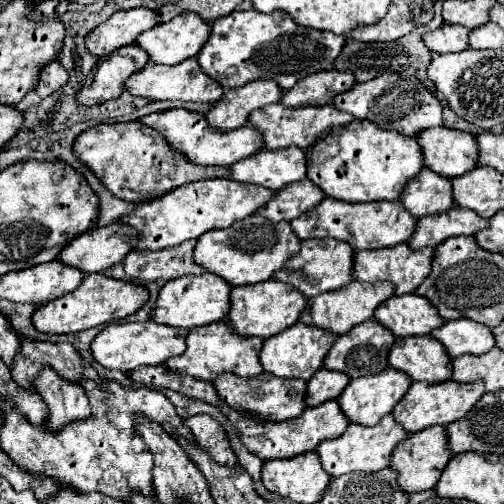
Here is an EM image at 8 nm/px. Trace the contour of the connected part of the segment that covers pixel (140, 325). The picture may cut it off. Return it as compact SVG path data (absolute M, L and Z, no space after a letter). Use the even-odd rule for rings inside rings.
M152 320L146 322L122 322L122 324L108 324L94 340L92 340L92 356L94 360L108 368L108 370L122 370L130 372L142 364L146 366L158 366L164 364L168 358L178 356L186 350L186 334L188 330L184 328L174 328L174 326L160 326Z

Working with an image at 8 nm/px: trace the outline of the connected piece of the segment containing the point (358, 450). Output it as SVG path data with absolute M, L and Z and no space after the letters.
M388 414L372 428L366 428L360 424L350 424L342 436L320 442L316 452L320 456L322 468L330 476L342 476L348 472L376 472L376 470L382 470L390 464L390 456L392 456L394 446L400 440L404 440L406 436L408 436L408 432L404 432L404 428L400 424L396 424L394 418Z

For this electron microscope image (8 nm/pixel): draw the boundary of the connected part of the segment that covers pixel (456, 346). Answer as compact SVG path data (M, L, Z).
M468 318L444 322L432 332L432 338L442 342L452 358L462 354L484 354L494 346L492 330Z

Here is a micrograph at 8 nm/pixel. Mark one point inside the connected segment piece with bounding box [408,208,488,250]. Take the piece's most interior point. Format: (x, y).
(431, 230)

